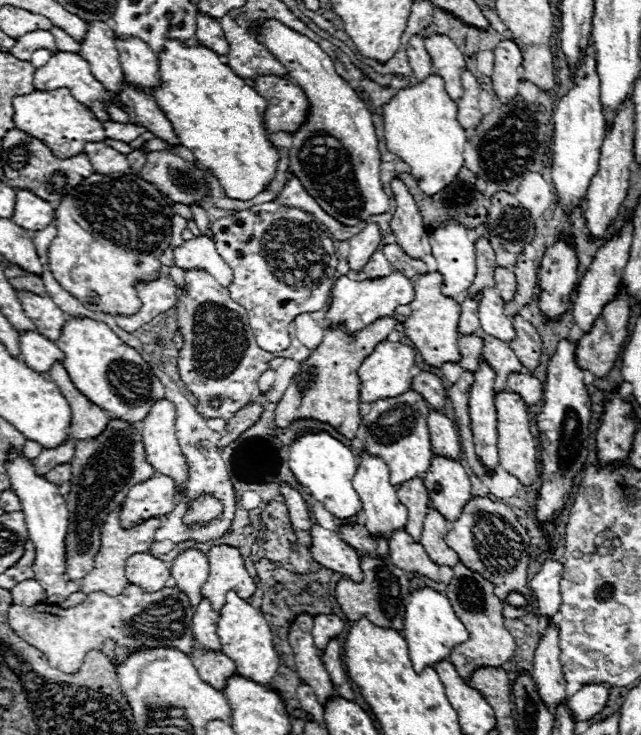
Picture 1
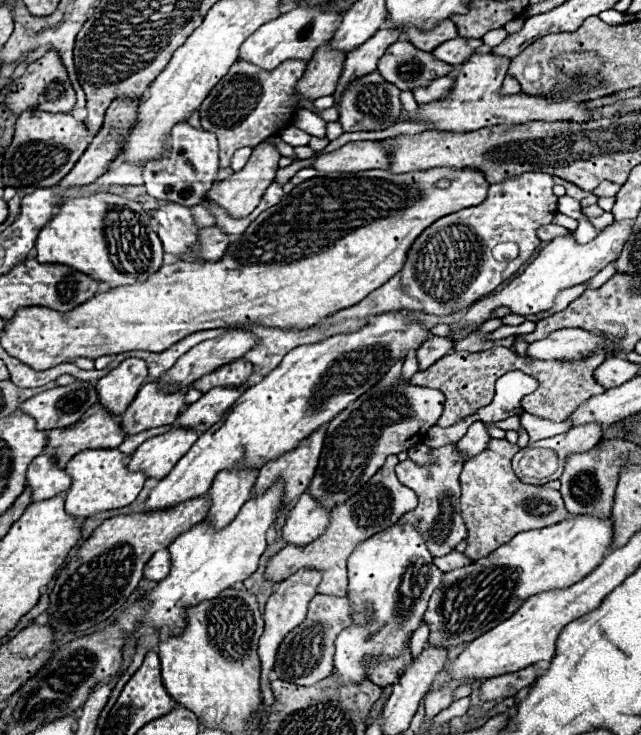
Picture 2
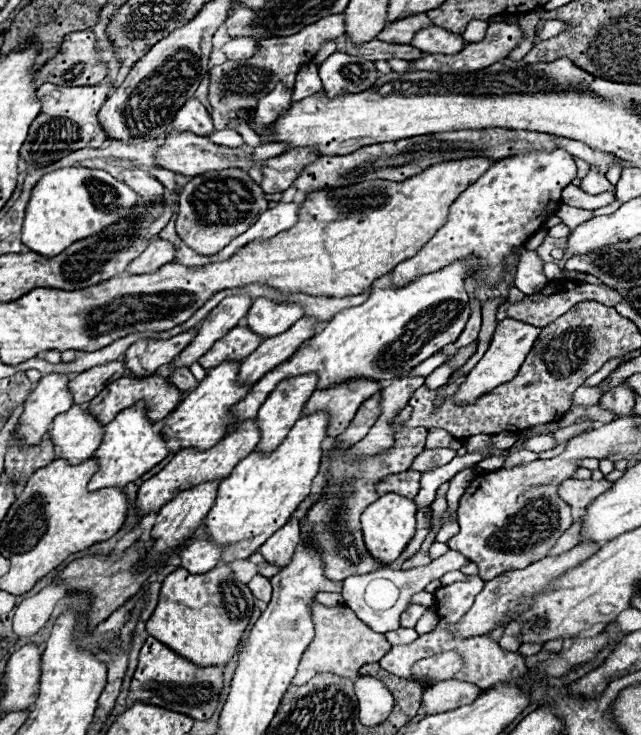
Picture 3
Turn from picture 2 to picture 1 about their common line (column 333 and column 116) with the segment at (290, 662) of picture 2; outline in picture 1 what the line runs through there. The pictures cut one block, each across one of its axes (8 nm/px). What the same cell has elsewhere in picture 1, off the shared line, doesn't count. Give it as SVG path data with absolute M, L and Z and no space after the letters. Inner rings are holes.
M130 584L118 596L104 592L92 592L88 598L74 608L58 608L54 604L18 606L12 604L8 610L8 622L14 632L28 644L48 656L50 666L66 674L76 674L90 650L102 650L104 642L114 640L114 654L118 660L126 660L134 648L182 648L190 654L194 650L192 634L194 608L188 596L178 588L162 588L152 594L144 594L138 586ZM48 610L48 612L40 612Z

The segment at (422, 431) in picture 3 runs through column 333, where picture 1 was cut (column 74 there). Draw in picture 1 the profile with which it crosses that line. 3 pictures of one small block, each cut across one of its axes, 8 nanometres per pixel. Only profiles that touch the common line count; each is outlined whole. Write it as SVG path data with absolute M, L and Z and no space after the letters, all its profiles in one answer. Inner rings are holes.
M110 420L108 428L98 438L78 440L72 460L72 490L66 498L70 512L66 534L66 574L70 580L80 580L94 568L94 556L102 546L100 528L106 516L124 502L130 486L144 482L150 476L154 476L154 468L146 462L140 424L132 426L122 420Z

